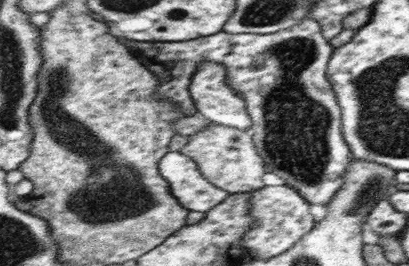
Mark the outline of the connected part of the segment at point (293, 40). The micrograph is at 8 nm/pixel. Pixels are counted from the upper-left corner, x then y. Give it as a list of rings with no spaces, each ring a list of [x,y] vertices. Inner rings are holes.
[[[302,19],[297,26],[272,34],[218,34],[188,41],[133,42],[130,53],[144,68],[149,69],[158,79],[155,91],[157,97],[171,101],[184,115],[195,111],[189,95],[191,78],[202,62],[218,63],[224,67],[224,83],[245,103],[249,115],[251,140],[257,154],[263,159],[266,171],[284,179],[286,186],[304,196],[306,203],[326,203],[340,187],[344,179],[346,163],[351,153],[341,132],[341,108],[334,89],[330,85],[326,70],[333,48],[328,44],[316,20]]]

